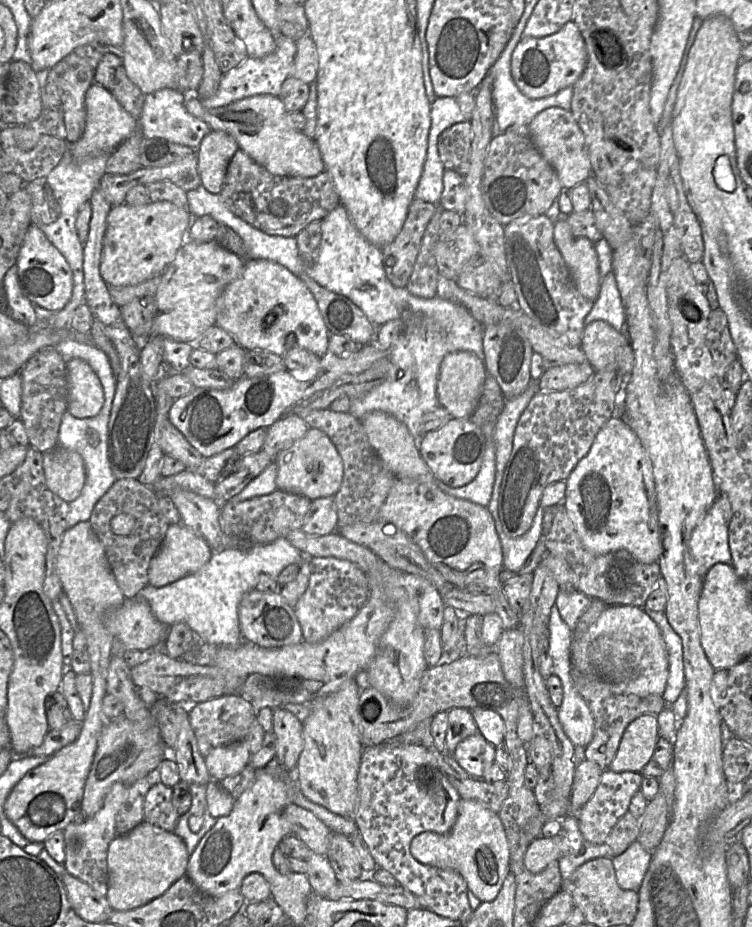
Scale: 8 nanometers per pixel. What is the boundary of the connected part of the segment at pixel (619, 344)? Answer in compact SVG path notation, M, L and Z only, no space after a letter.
M594 321L584 328L580 349L595 372L602 371L609 365L616 363L624 375L624 382L630 380L635 357L626 332L617 331L604 321Z

